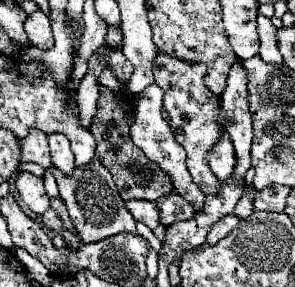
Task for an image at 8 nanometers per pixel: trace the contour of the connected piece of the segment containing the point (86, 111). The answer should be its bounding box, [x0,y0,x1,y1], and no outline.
[76,72,98,128]

